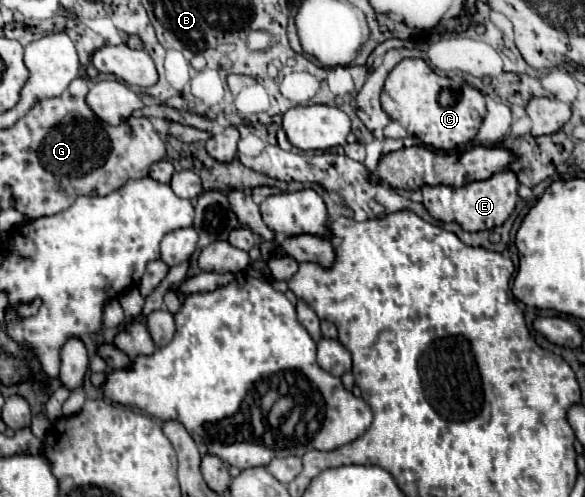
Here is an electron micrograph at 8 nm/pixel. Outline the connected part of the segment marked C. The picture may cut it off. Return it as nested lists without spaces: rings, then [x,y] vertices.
[[[420,58],[402,60],[386,78],[382,90],[384,112],[400,122],[408,134],[420,138],[426,146],[436,150],[454,150],[476,138],[480,120],[486,114],[486,100],[480,90],[466,82],[442,78]]]

